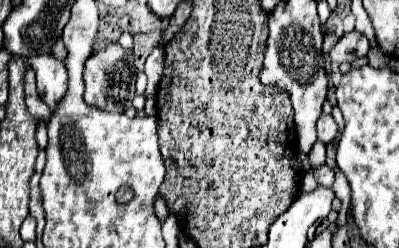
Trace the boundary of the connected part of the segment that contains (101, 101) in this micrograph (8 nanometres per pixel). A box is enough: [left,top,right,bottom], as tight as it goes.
[85,42,137,112]

